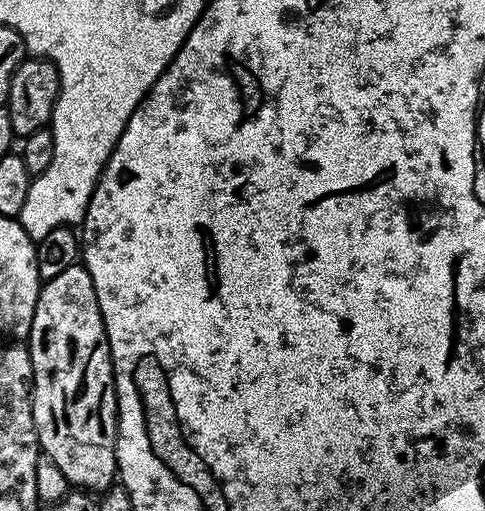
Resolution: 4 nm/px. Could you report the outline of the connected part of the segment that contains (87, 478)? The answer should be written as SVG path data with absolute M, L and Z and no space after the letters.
M77 263L66 267L66 271L61 271L54 275L54 279L43 282L40 286L40 298L34 311L32 326L26 338L28 354L32 360L32 414L34 415L34 427L40 440L40 448L43 456L48 457L56 464L56 469L69 481L69 486L83 487L85 490L103 491L111 489L118 477L116 467L116 378L112 376L112 351L108 348L108 336L104 330L104 320L98 307L98 295L94 291L92 276L83 264Z

